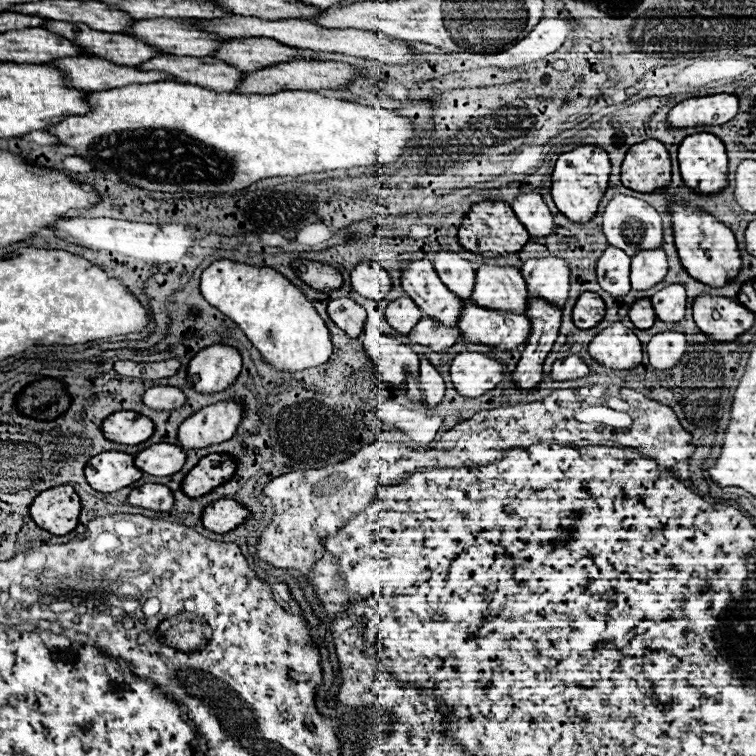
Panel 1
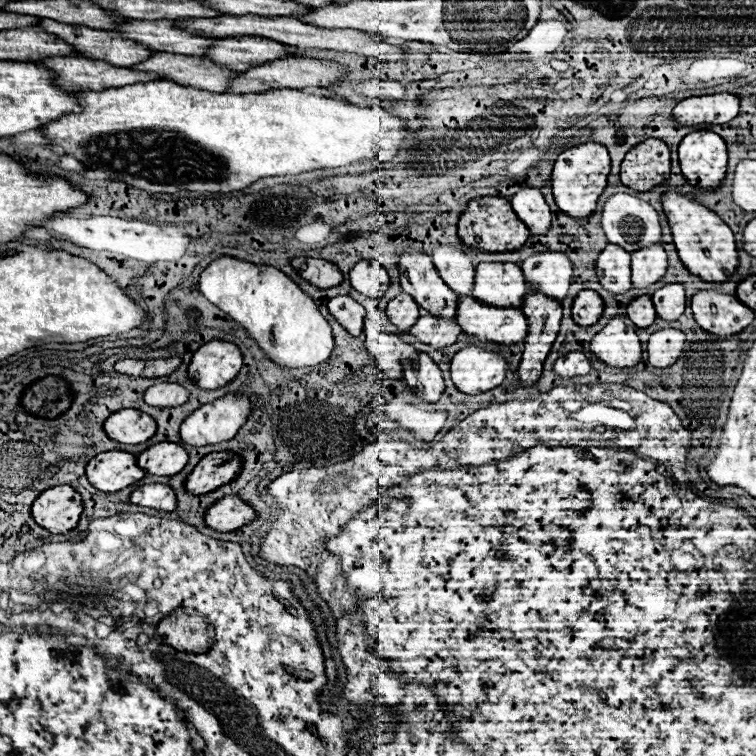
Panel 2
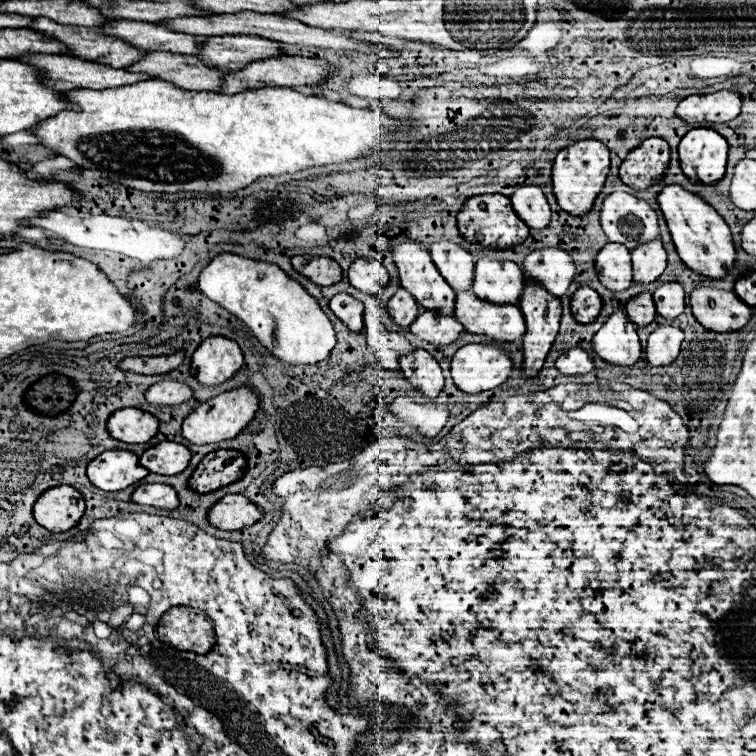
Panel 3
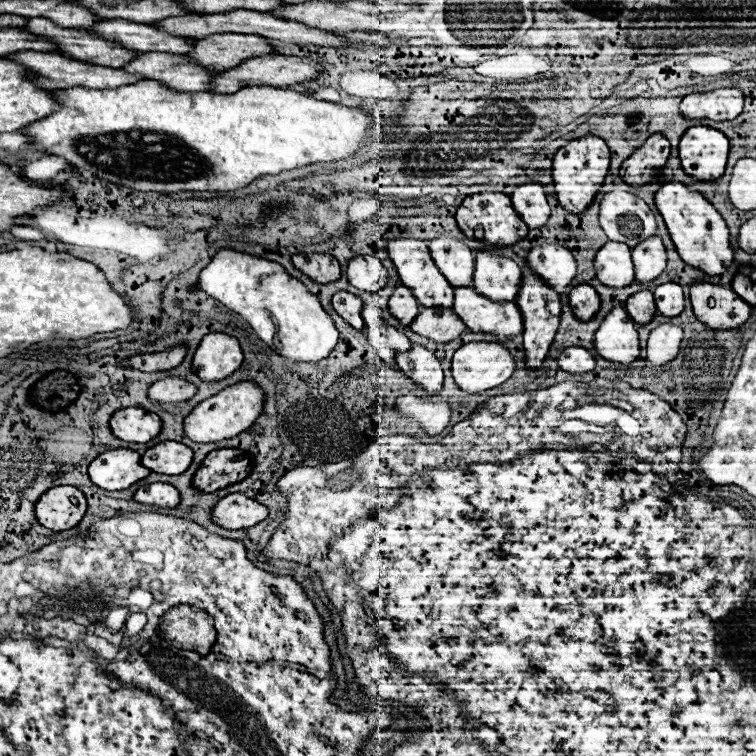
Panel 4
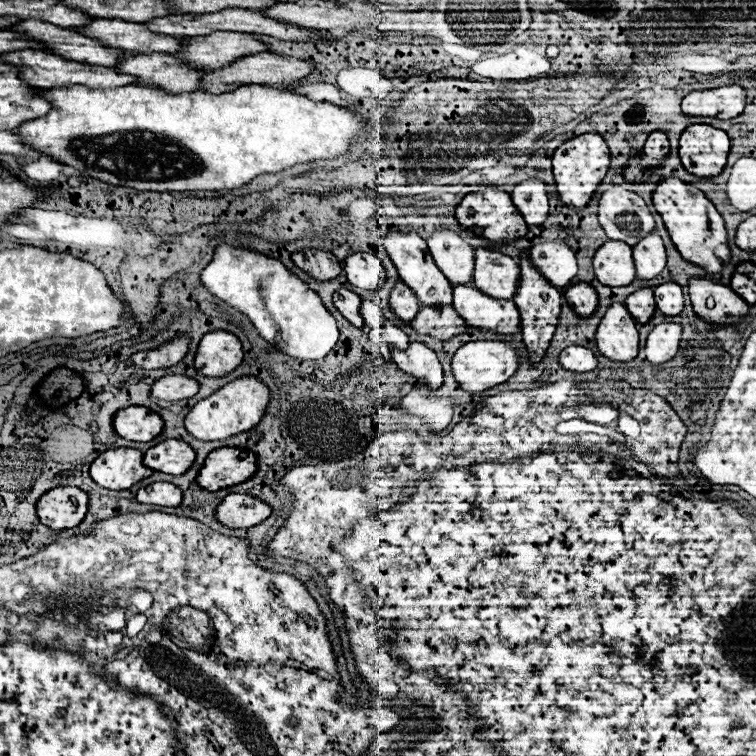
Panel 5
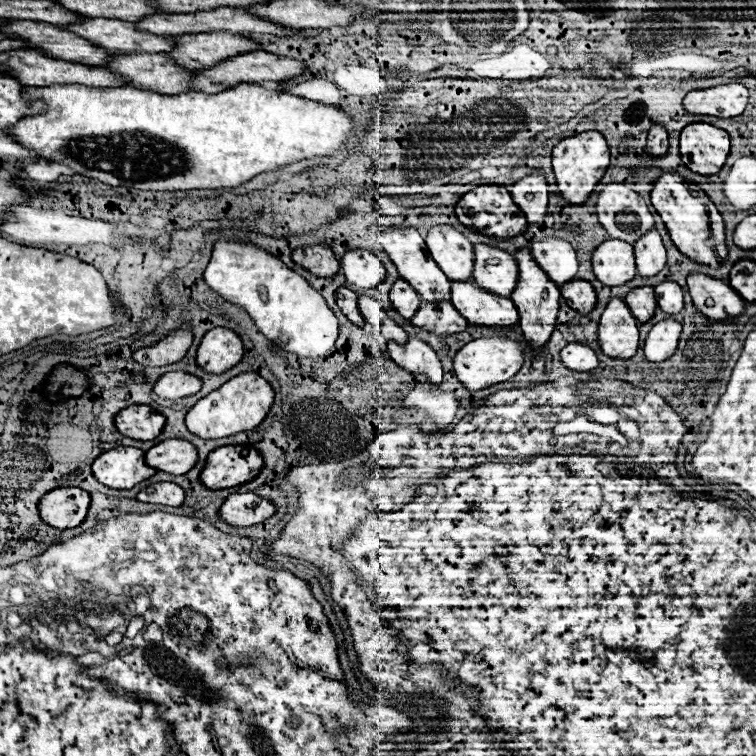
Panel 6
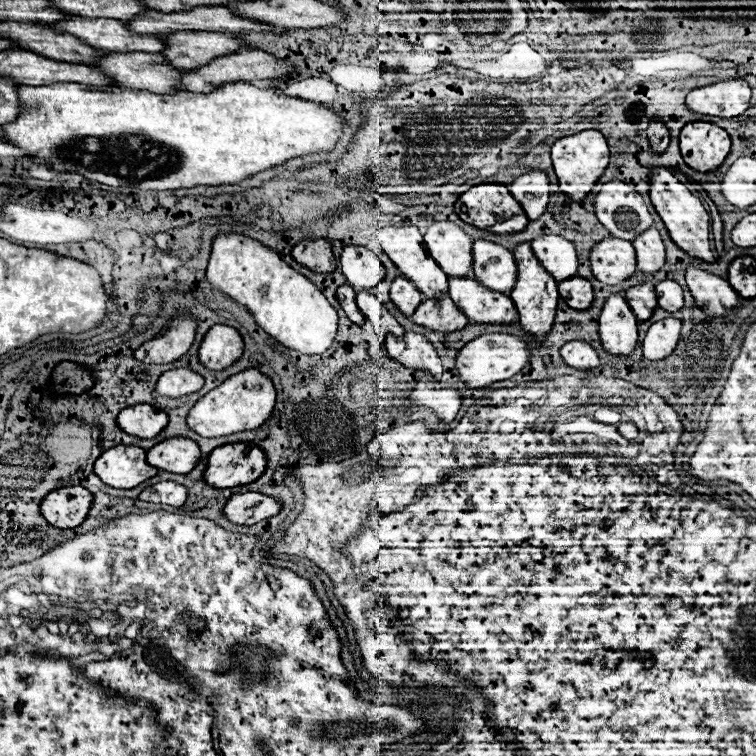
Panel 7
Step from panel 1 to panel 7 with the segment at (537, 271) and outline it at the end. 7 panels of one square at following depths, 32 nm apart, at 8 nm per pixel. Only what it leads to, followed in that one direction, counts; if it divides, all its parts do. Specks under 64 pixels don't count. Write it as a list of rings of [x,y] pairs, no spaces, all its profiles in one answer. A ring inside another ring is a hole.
[[[544,234],[532,240],[532,250],[556,282],[576,276],[578,258],[570,240],[556,234]]]

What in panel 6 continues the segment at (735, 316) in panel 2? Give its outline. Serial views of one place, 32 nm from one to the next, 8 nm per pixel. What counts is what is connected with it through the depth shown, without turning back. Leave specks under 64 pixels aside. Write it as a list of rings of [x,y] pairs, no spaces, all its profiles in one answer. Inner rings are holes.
[[[690,272],[686,282],[694,306],[710,320],[726,320],[744,310],[744,300],[718,278],[702,272]]]

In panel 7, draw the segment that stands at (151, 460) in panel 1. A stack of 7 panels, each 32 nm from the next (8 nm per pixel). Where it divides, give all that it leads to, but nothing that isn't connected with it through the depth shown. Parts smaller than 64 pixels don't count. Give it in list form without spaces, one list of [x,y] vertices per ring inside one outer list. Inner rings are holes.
[[[168,438],[148,450],[148,464],[174,474],[188,474],[200,460],[200,446],[190,438]]]

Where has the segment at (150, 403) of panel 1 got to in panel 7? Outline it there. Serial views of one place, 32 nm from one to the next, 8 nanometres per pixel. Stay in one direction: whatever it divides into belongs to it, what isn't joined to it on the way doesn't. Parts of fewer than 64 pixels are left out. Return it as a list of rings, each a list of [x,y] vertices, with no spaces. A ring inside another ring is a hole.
[[[174,368],[160,376],[156,392],[168,398],[180,398],[192,392],[198,392],[204,386],[204,378],[190,368]]]

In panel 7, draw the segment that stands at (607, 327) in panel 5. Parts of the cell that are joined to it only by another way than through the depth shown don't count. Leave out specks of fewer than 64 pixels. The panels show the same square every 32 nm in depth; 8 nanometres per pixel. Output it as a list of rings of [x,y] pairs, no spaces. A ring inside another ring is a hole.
[[[610,294],[600,314],[600,340],[608,354],[628,356],[638,342],[636,314],[630,310],[622,294]]]

